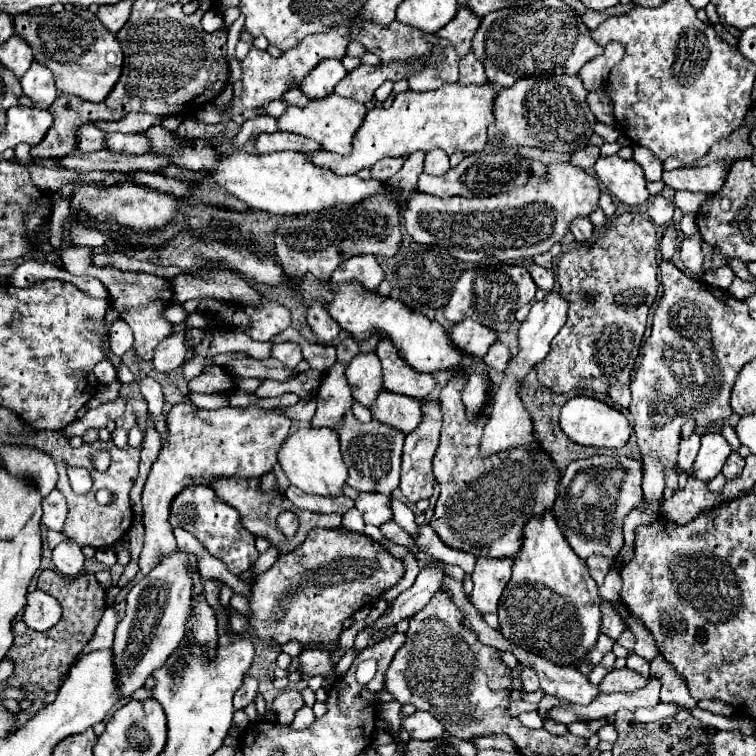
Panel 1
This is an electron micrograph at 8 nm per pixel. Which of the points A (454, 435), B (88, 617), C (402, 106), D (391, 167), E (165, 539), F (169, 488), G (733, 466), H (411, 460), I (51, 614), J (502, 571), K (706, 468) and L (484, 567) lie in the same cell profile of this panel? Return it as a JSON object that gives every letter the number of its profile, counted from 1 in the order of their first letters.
{"A":1,"B":2,"C":3,"D":4,"E":5,"F":5,"G":6,"H":7,"I":8,"J":9,"K":10,"L":9}

